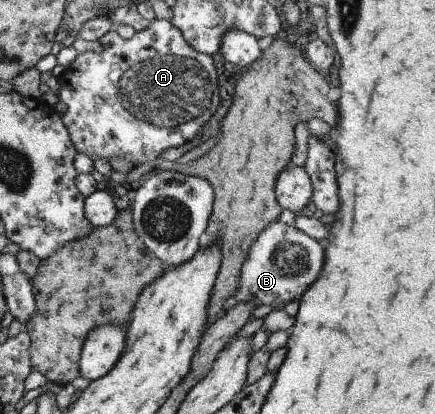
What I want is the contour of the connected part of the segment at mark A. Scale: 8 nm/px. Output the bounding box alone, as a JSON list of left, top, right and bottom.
[57,19,220,166]

